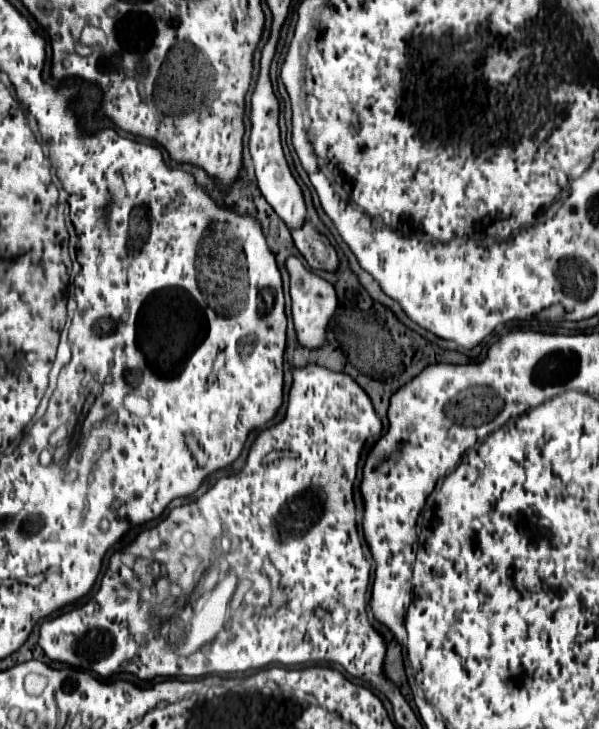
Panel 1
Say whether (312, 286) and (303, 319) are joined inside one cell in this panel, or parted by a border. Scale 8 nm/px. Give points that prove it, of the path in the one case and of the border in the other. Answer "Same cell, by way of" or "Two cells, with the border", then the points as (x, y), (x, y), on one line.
Same cell, by way of (311, 316)

